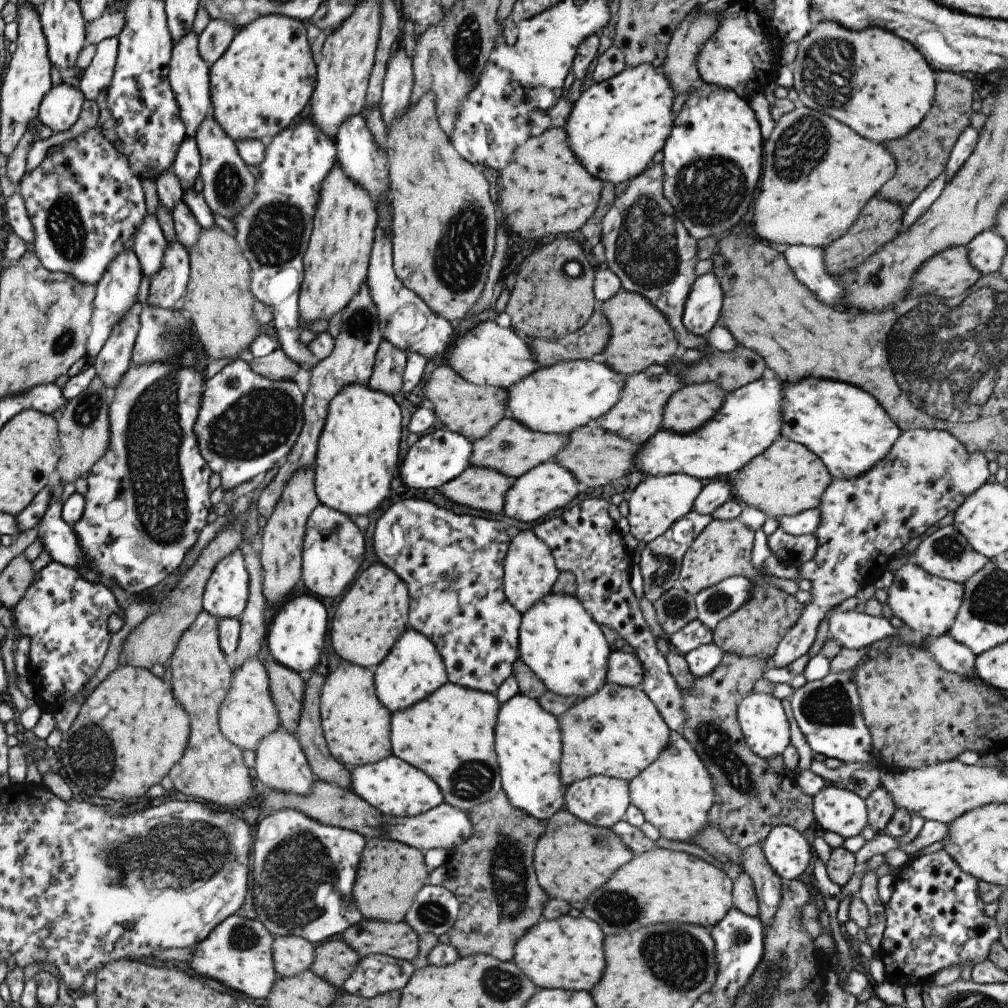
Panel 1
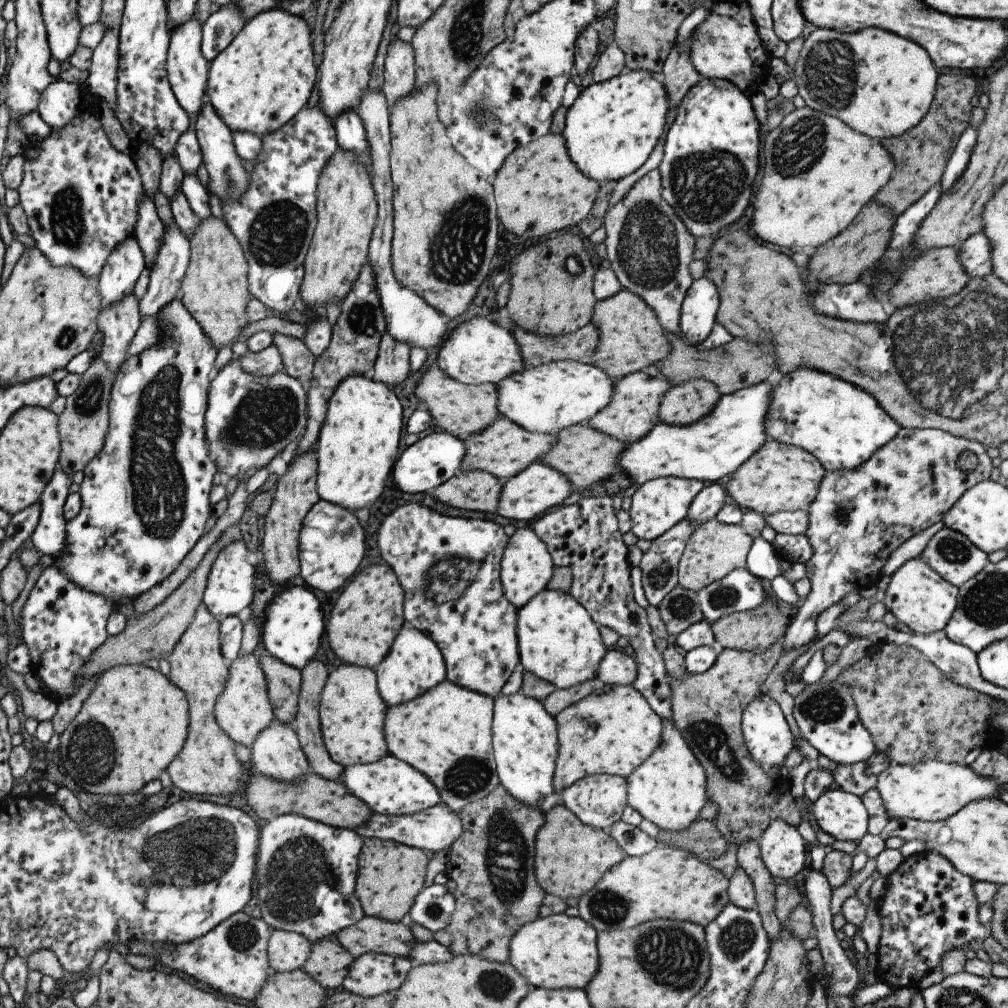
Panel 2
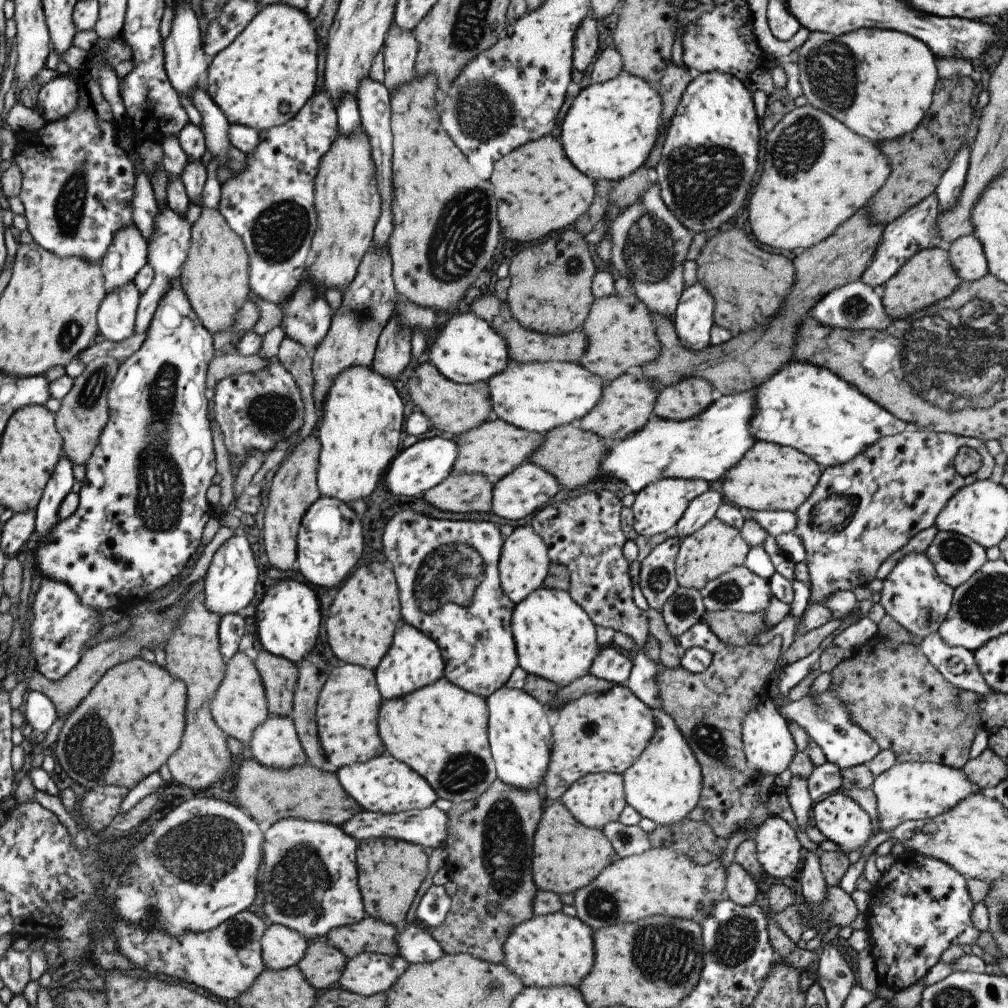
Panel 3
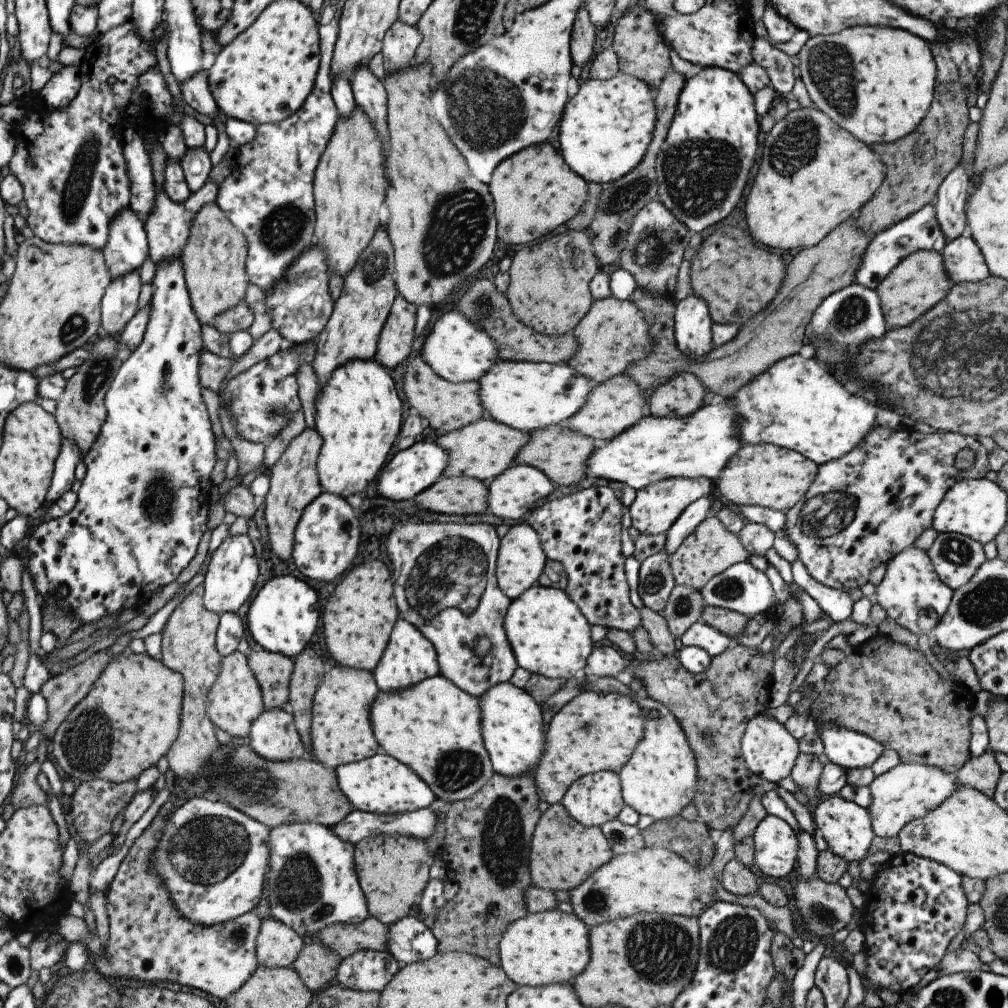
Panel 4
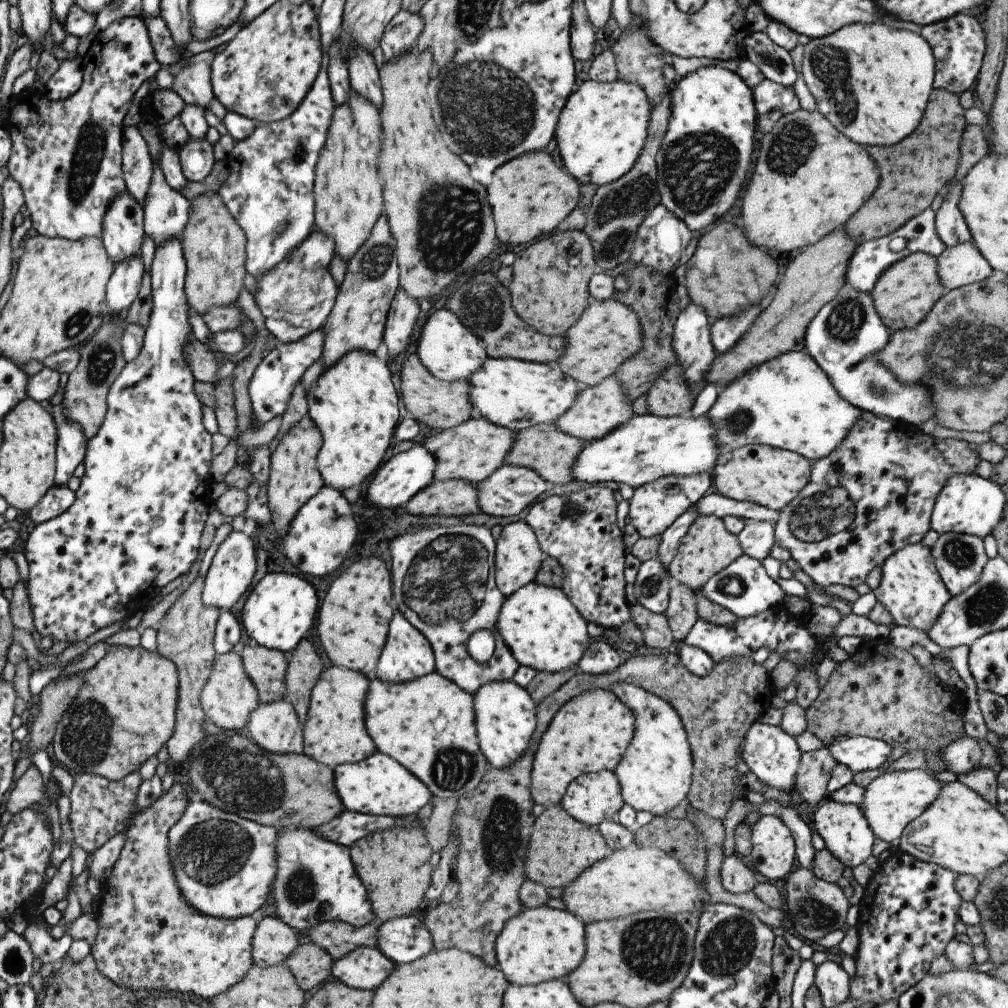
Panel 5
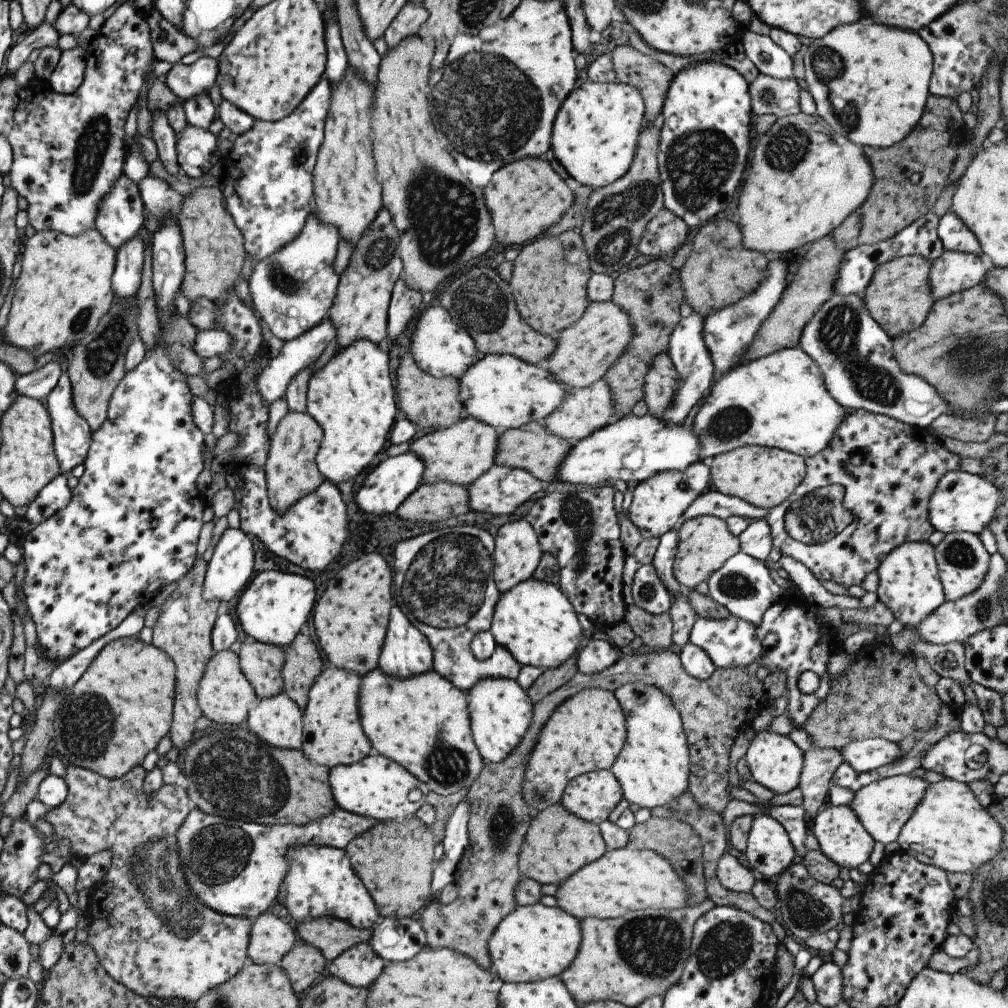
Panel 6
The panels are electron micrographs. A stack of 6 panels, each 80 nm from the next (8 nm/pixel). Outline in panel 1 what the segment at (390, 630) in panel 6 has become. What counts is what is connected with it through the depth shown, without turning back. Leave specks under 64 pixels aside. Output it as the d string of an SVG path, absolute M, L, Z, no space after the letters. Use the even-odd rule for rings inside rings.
M405 628L386 657L372 670L376 697L390 712L403 710L448 682L445 667L435 645L420 632Z

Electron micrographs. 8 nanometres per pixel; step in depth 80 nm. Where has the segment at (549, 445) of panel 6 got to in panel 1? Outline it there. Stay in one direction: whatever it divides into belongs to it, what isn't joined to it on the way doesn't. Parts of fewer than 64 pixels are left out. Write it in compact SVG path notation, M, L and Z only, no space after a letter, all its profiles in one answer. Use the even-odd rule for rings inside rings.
M591 422L568 432L564 445L554 454L553 461L570 472L583 488L595 488L611 484L612 480L631 472L633 455L641 445L619 438Z

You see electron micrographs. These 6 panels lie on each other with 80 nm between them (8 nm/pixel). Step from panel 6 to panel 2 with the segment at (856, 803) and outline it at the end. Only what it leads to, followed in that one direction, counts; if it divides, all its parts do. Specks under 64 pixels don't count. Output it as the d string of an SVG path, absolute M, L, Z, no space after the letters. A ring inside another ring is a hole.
M930 760L917 764L893 762L876 776L874 789L889 819L935 822L955 814L962 806L979 799L996 798L998 782L974 773L969 766Z

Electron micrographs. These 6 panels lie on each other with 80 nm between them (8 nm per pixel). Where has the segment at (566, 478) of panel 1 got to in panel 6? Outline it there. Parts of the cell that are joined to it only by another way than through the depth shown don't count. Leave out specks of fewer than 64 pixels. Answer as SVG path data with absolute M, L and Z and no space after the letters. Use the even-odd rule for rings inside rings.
M492 464L487 471L478 476L466 487L468 507L471 511L487 512L489 514L511 514L515 508L537 494L541 490L541 482L530 472Z

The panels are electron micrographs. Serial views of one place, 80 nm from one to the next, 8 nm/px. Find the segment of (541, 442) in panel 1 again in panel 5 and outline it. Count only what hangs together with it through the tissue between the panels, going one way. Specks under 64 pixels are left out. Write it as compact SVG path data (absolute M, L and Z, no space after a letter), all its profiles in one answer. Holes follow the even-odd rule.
M478 415L469 417L453 428L427 436L422 441L422 447L436 460L432 480L461 479L475 486L502 464L513 437L514 433L508 428L495 426Z

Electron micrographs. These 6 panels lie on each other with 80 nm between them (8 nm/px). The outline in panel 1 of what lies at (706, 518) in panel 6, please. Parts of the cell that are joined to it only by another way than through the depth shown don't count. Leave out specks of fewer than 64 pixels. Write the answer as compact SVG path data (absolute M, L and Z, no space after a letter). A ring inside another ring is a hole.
M711 519L691 541L691 546L682 556L678 572L678 586L694 595L696 592L733 575L741 575L752 580L757 575L750 563L753 539L754 532L741 523L739 519L730 521Z

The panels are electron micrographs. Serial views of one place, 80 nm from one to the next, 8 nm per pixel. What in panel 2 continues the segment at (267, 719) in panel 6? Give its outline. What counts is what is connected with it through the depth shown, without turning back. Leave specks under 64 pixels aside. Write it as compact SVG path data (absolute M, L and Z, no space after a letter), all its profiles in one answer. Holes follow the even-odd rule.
M277 720L259 731L250 747L251 770L260 775L296 784L310 768L293 726Z

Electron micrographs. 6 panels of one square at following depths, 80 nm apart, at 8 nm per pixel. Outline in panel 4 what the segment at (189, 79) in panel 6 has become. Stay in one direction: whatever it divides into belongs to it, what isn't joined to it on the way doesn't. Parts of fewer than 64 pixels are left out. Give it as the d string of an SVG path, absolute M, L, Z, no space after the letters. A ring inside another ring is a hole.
M201 70L197 74L191 76L191 80L187 78L185 84L181 82L179 86L181 91L181 99L189 105L195 112L207 115L211 119L211 124L215 126L218 122L225 122L226 117L223 112L213 101L213 96L209 93L209 88L206 80L206 71Z

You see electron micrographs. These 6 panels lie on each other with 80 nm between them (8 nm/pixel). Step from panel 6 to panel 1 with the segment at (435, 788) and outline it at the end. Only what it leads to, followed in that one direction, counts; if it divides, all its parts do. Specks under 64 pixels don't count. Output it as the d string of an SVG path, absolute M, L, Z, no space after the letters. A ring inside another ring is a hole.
M449 682L442 684L429 696L423 697L423 700L390 714L390 752L430 776L438 786L442 799L453 809L466 813L475 805L495 796L501 789L496 769L493 730L499 705L496 696L491 693L463 688Z

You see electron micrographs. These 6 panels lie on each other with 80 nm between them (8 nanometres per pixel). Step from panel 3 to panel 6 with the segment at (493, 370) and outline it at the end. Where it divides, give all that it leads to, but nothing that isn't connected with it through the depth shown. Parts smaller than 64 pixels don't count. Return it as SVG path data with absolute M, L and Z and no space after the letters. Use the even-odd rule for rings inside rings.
M429 306L421 312L409 338L408 352L415 364L435 378L452 376L458 379L481 356L475 348L474 340L451 320L450 314L442 306Z

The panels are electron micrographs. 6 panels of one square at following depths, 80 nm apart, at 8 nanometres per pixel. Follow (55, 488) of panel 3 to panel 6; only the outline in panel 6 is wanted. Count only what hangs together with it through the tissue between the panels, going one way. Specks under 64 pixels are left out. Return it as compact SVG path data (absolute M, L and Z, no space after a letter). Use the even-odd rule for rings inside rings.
M63 371L57 384L46 394L45 406L50 418L52 430L52 447L59 463L60 473L69 475L69 471L85 460L90 443L91 430L89 425L81 418L72 403L72 390L67 373Z

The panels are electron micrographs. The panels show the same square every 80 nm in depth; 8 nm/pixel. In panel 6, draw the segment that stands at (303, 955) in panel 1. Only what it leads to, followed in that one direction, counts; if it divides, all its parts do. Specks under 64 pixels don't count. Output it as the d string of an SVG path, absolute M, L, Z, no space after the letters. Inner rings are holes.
M261 913L251 923L246 956L251 963L277 965L295 944L295 929L288 919Z

